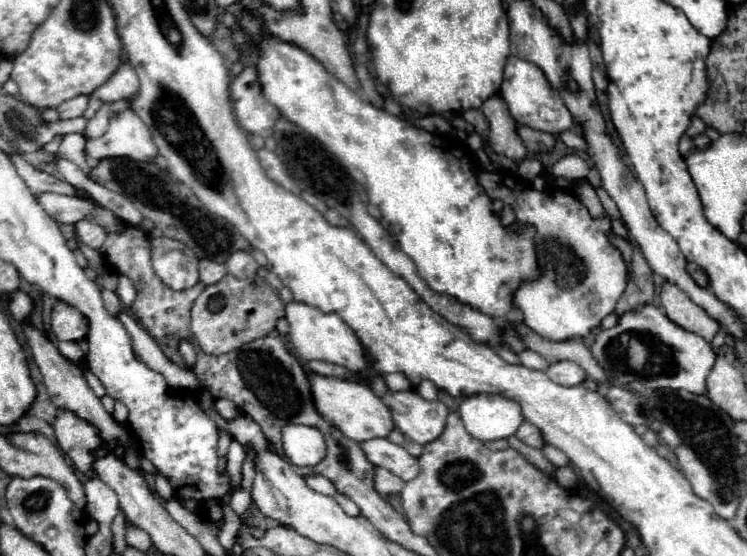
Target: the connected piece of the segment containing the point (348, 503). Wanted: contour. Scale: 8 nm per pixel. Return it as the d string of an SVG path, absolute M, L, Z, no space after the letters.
M334 488L332 492L334 492L332 496L334 496L336 500L338 500L338 504L340 504L342 508L344 508L344 512L346 512L346 514L350 514L350 516L358 516L358 514L360 514L360 510L358 510L358 506L356 506L356 504L354 504L352 500L348 500L348 498L346 498L344 494L340 494L340 492L336 490L336 488Z

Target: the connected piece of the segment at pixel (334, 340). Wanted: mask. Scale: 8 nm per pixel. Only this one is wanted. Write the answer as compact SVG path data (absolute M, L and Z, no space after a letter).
M304 302L286 304L286 320L290 324L290 340L300 358L308 360L324 360L332 364L342 364L352 372L368 372L368 362L364 358L364 350L356 340L354 332L342 322L338 314L324 314L316 306Z

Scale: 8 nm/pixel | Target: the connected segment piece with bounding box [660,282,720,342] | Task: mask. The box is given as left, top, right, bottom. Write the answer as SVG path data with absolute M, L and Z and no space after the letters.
M664 282L662 292L660 292L660 302L662 302L662 308L664 308L666 316L674 324L682 326L688 332L694 332L694 334L702 336L708 342L720 330L720 324L716 320L712 320L704 312L704 308L694 304L688 298L688 294L682 288L678 288L676 284L672 284L672 282Z

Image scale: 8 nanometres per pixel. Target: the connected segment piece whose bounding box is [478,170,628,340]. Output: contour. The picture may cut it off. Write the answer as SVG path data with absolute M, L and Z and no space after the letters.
M480 170L480 172L478 172L478 182L482 184L482 188L488 192L488 196L490 196L492 200L498 198L498 200L502 200L502 202L506 202L506 204L512 204L512 208L514 208L514 212L516 212L516 220L518 220L522 226L530 224L530 226L536 228L536 250L538 250L538 264L540 264L540 268L542 268L542 274L540 274L538 280L522 284L522 286L516 290L516 294L514 294L514 304L522 310L522 314L524 314L524 324L526 324L528 328L532 328L534 332L540 332L540 336L544 336L546 340L574 340L574 338L584 338L584 336L588 336L594 328L600 326L600 322L602 322L608 314L614 312L614 306L616 306L618 298L622 296L622 292L624 292L624 288L626 288L626 282L628 282L626 264L624 264L620 252L608 242L608 234L612 232L610 220L608 220L608 218L598 218L598 220L590 218L590 214L588 214L588 210L582 206L582 202L580 202L574 194L568 194L568 192L564 192L564 190L556 190L556 188L554 188L554 190L542 190L542 192L538 192L538 190L526 188L524 182L514 180L514 178L510 178L508 174L492 174L492 172L486 172L486 170Z

